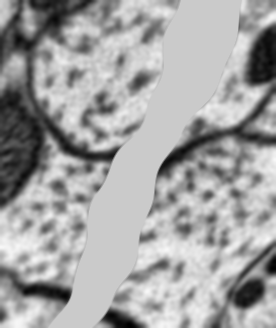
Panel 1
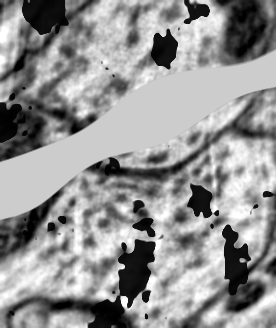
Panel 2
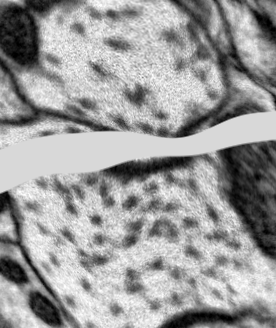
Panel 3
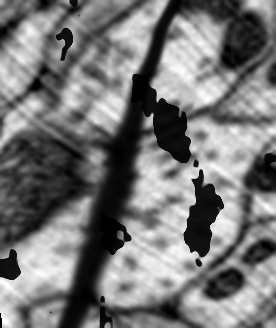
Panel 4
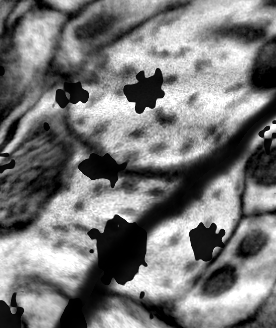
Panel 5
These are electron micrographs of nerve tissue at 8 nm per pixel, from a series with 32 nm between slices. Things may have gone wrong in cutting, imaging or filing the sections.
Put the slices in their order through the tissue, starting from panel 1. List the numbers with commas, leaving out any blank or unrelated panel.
1, 5, 3, 4, 2

